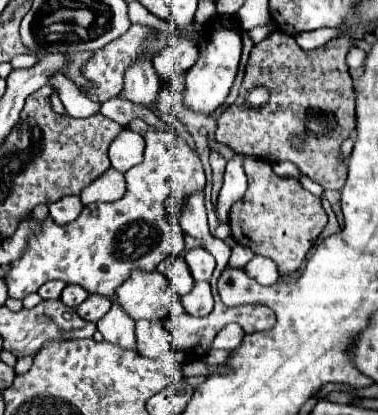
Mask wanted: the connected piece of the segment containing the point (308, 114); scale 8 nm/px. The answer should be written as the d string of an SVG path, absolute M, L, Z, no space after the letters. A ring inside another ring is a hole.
M273 32L255 44L237 100L217 118L215 140L229 144L237 154L249 154L267 162L291 160L325 190L341 190L347 168L337 162L337 154L341 142L355 130L355 96L345 64L351 36L361 38L361 32L341 34L315 50L303 50L293 36L283 32ZM255 84L265 84L273 92L273 102L265 110L249 110L245 104L245 94ZM291 134L303 134L307 138L303 150L291 146Z

